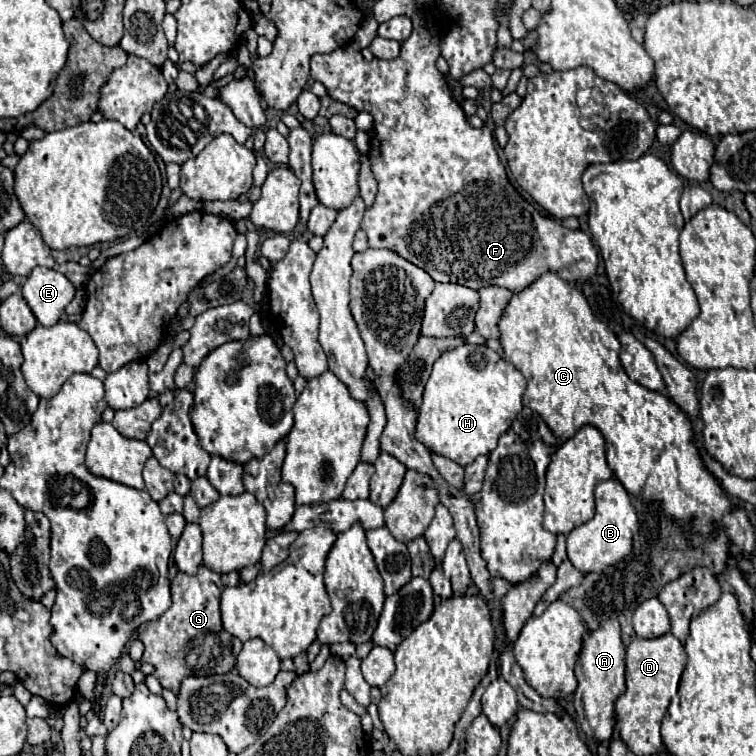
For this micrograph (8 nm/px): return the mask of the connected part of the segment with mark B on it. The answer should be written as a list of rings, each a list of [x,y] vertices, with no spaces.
[[[619,479],[601,481],[595,489],[597,513],[591,521],[575,527],[567,537],[567,555],[569,561],[581,573],[601,573],[609,565],[621,561],[631,553],[631,541],[639,530],[639,521],[635,507],[631,505],[631,497]]]

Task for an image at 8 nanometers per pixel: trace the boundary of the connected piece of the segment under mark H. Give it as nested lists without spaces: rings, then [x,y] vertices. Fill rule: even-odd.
[[[459,345],[453,351],[445,351],[433,365],[431,377],[423,391],[423,403],[417,415],[415,437],[433,453],[443,455],[457,465],[465,467],[479,455],[489,455],[497,447],[497,439],[511,427],[513,419],[523,409],[525,377],[509,365],[499,353],[487,345]]]

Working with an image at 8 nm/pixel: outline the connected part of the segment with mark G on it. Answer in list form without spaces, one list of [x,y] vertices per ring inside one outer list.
[[[201,565],[195,575],[177,573],[171,581],[173,605],[157,621],[149,621],[137,629],[137,639],[145,645],[141,661],[155,667],[153,675],[165,689],[177,693],[181,677],[185,675],[227,673],[233,669],[233,637],[223,631],[219,615],[219,595],[223,587],[221,575],[205,565]]]

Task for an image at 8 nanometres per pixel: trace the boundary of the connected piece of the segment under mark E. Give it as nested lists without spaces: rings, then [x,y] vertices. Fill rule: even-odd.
[[[37,267],[23,285],[23,297],[43,327],[55,325],[75,297],[73,283],[59,271]]]

